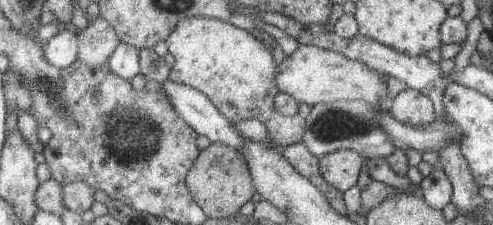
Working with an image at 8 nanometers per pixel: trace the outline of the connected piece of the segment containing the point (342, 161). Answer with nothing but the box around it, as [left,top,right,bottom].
[320,150,367,191]

